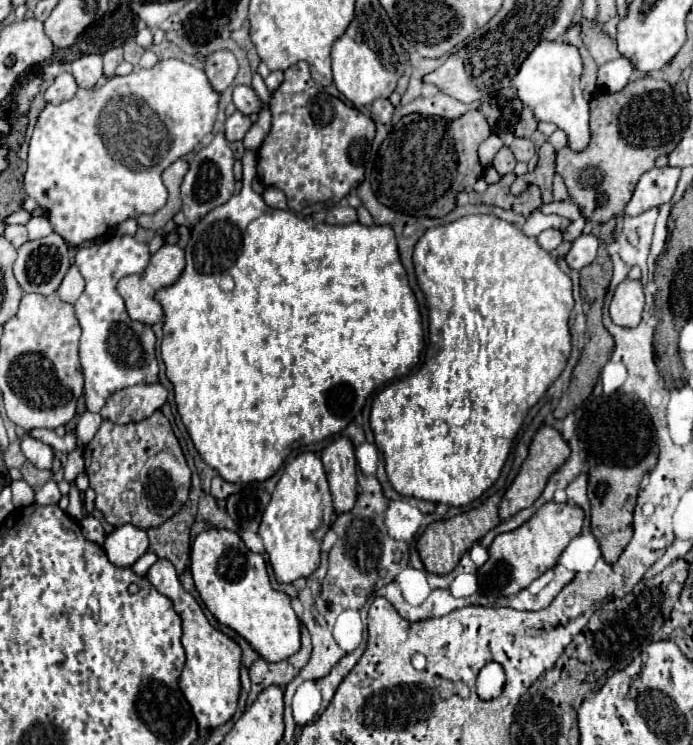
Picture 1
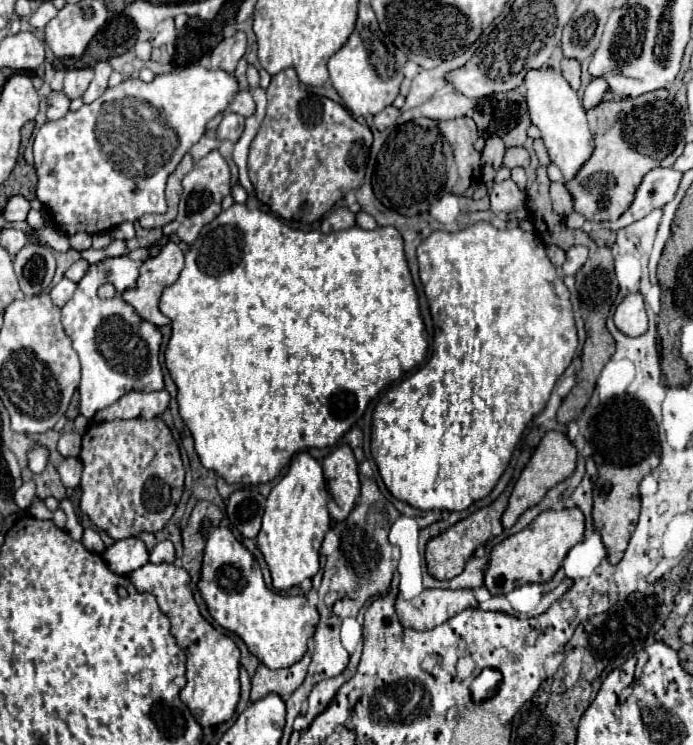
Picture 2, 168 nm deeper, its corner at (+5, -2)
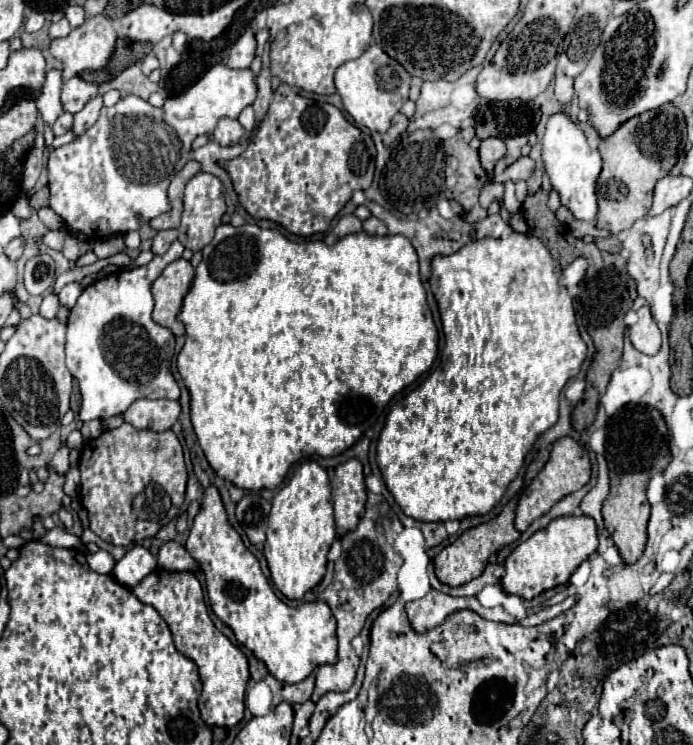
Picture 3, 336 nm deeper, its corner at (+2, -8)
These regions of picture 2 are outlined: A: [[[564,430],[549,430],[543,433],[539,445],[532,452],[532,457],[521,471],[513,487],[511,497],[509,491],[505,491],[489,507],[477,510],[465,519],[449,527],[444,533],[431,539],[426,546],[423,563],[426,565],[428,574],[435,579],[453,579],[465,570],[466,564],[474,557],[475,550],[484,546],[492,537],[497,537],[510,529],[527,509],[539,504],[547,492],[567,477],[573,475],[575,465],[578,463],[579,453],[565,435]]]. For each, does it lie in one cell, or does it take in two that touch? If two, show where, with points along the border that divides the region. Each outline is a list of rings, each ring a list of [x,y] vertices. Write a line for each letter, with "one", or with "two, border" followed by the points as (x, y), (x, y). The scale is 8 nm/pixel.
A: two, border (509, 497), (501, 515), (501, 523), (504, 529)

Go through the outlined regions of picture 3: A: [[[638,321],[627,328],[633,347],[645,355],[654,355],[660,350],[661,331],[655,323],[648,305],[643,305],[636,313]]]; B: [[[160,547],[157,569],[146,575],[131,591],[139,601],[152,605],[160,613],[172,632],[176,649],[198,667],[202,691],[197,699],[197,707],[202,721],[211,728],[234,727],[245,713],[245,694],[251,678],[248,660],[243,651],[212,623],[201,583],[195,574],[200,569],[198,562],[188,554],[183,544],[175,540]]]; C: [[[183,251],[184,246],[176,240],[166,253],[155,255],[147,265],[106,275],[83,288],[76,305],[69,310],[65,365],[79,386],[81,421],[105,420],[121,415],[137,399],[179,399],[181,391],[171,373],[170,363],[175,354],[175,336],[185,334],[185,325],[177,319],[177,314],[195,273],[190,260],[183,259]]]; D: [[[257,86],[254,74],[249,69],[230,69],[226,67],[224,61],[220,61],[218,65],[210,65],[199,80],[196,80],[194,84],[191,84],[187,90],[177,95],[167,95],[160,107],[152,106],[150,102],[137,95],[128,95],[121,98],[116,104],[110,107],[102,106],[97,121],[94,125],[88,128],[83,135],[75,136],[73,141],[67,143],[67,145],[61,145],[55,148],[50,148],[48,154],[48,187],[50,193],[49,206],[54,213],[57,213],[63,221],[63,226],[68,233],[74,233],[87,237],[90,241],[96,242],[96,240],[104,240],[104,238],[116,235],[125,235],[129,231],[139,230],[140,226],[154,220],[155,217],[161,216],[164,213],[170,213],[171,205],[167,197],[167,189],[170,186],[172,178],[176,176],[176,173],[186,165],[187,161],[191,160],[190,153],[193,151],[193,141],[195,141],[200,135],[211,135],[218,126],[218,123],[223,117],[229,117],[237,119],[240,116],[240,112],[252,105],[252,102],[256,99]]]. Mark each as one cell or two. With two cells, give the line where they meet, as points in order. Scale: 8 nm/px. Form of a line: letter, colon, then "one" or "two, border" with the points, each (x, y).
A: one
B: two, border (158, 567), (172, 572), (185, 570), (194, 572)
C: two, border (181, 257), (172, 260), (149, 285), (153, 298), (151, 318), (175, 335)
D: one

